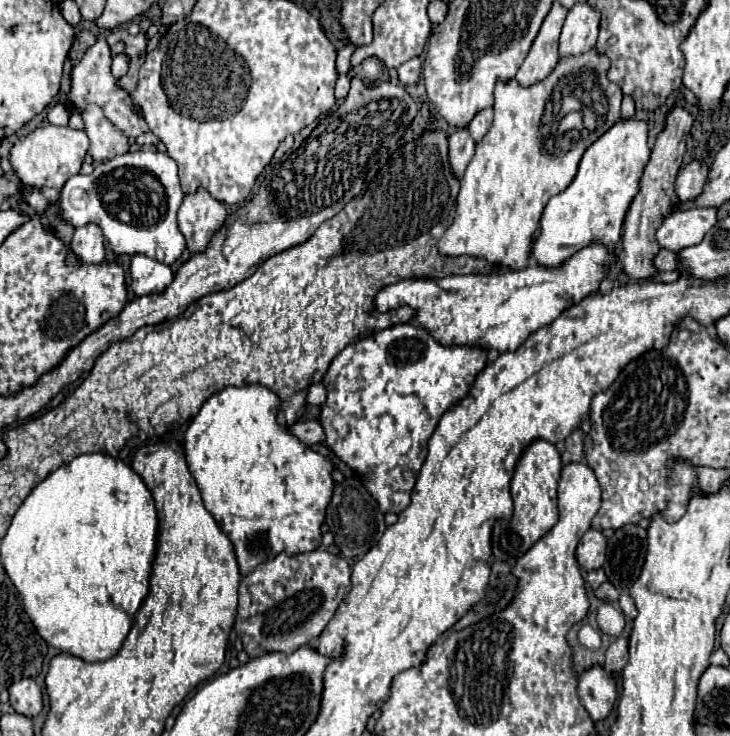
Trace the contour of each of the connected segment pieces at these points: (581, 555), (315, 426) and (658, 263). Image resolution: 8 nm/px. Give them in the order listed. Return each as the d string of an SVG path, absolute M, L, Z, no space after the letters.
M589 528L577 546L577 562L587 572L597 570L605 562L605 552L607 552L607 538L599 530Z
M301 420L301 422L295 422L291 428L291 434L295 434L301 442L305 444L319 444L325 440L325 430L321 428L321 424L317 420Z
M665 248L655 256L653 264L655 264L655 268L659 268L659 270L679 270L679 268L681 268L677 254L671 252L671 250L665 250Z

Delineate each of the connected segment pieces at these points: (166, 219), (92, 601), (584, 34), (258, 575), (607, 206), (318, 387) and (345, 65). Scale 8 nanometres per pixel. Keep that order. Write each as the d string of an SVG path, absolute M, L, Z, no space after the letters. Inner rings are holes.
M139 150L139 152L127 152L121 156L115 156L113 160L95 164L93 174L89 174L89 176L83 176L83 174L71 176L65 182L65 186L61 188L59 216L69 220L75 228L95 222L103 230L103 234L115 254L131 254L131 256L145 254L157 262L173 264L185 248L185 238L177 226L177 210L181 206L183 196L185 194L179 186L175 160L157 150Z
M93 452L93 454L81 454L81 456L73 458L71 462L63 464L61 468L51 472L41 484L37 484L31 490L31 494L25 498L25 502L15 512L11 526L1 542L1 562L3 562L7 576L11 578L11 582L17 586L17 592L23 600L25 612L31 618L37 634L47 644L55 646L57 650L69 652L69 654L79 656L87 662L99 662L99 660L113 658L121 650L125 638L131 632L133 616L137 614L137 608L141 608L145 596L149 596L149 576L153 572L155 548L157 548L157 510L155 510L153 496L151 496L149 488L145 486L141 476L131 466L127 466L123 460L113 458L109 454L103 454L103 452Z
M587 2L575 4L563 24L563 32L559 38L559 54L577 56L593 48L597 42L599 20L601 16L597 16L597 10L589 8Z
M327 550L293 556L281 552L241 580L235 632L251 658L265 652L295 652L301 646L313 646L339 604L347 600L349 588L351 568L345 558Z
M621 118L615 122L585 150L573 182L547 202L541 216L541 232L533 244L533 258L541 266L559 266L591 242L601 242L609 248L617 246L625 212L637 194L639 178L649 154L649 128L643 120Z
M319 382L319 384L313 384L309 388L309 394L307 394L307 402L309 404L317 404L321 406L325 402L325 386Z
M349 44L347 48L343 48L343 50L337 54L337 70L339 70L339 74L343 74L343 72L347 72L347 70L351 68L349 60L351 60L351 54L353 54L355 50L357 50L357 46Z

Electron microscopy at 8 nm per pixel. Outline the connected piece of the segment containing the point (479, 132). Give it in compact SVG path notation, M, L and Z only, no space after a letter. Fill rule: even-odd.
M485 108L485 110L481 110L481 112L477 112L473 116L473 120L469 122L467 128L469 128L469 132L471 132L475 142L479 142L485 136L485 132L491 126L491 120L493 120L493 108Z

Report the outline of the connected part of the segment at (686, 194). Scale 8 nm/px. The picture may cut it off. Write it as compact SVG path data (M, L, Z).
M691 160L687 166L683 166L675 180L675 192L679 200L693 200L701 194L701 188L705 184L709 166L701 160Z

